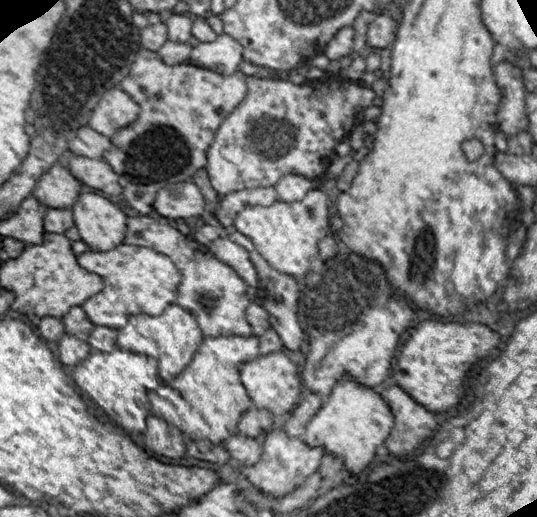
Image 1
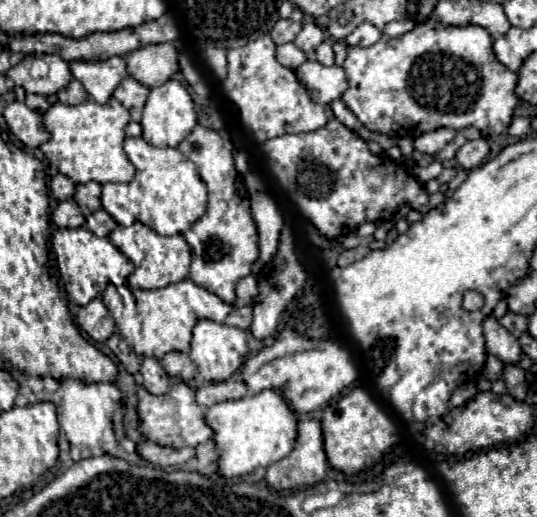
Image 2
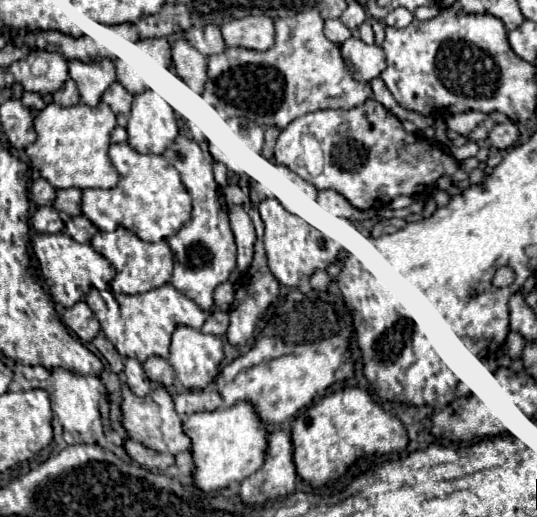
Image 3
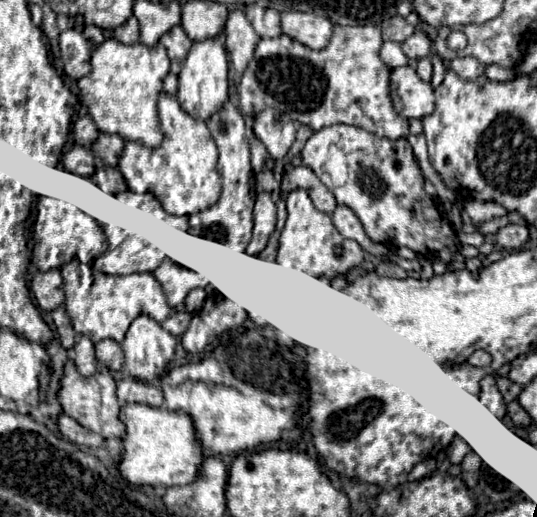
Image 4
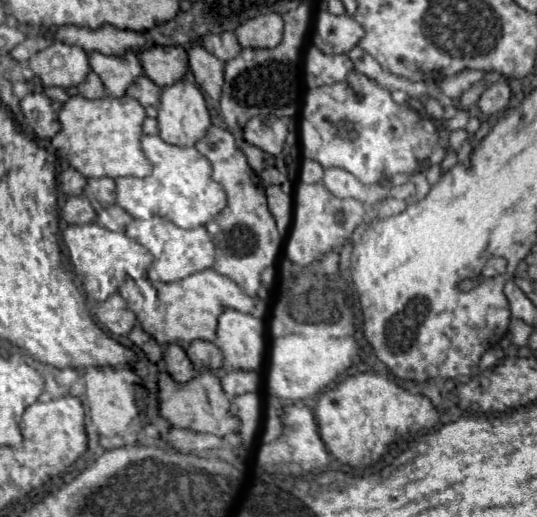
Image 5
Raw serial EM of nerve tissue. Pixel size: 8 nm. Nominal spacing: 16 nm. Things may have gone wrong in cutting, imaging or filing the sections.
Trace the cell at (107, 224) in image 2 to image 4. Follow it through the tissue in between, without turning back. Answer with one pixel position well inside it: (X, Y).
(110, 182)

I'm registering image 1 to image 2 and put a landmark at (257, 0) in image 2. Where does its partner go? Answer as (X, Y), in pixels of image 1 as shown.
(108, 29)

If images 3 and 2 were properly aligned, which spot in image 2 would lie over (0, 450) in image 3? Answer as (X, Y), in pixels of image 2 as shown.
(3, 474)

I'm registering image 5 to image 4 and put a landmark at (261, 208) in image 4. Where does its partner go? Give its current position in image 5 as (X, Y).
(275, 202)

